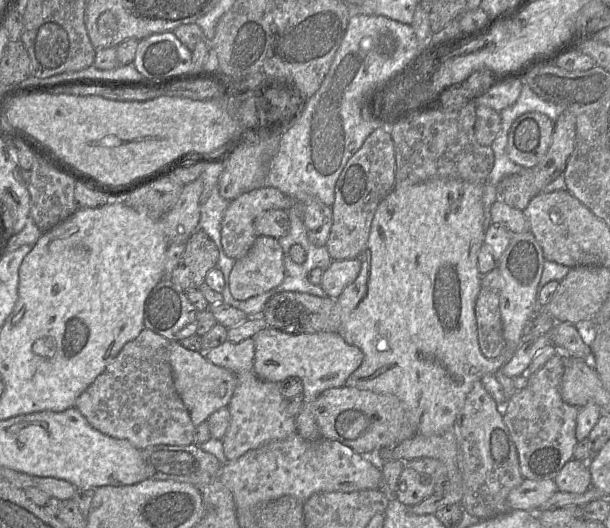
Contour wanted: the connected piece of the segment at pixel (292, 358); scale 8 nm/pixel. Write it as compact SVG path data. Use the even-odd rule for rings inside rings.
M267 326L252 339L255 342L255 374L271 382L281 382L288 377L299 378L303 384L303 405L296 417L297 433L308 441L321 439L315 420L315 401L323 391L345 385L347 378L361 365L363 352L336 332L291 334Z

